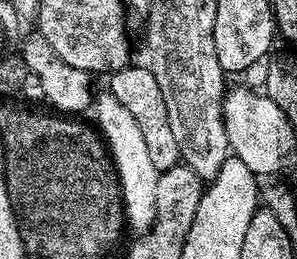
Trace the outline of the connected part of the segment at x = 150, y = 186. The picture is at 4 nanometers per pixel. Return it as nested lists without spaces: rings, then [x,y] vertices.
[[[111,93],[97,94],[90,107],[91,114],[96,114],[94,120],[103,140],[108,145],[108,152],[116,162],[116,172],[120,178],[120,192],[124,198],[124,217],[129,228],[136,233],[143,233],[151,227],[156,216],[156,202],[154,193],[157,192],[159,174],[150,161],[150,153],[146,149],[146,141],[142,137],[142,129],[138,129],[138,121],[130,117],[130,113],[123,108]]]

